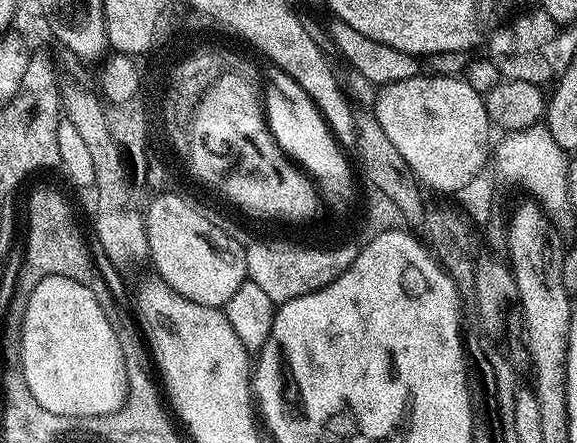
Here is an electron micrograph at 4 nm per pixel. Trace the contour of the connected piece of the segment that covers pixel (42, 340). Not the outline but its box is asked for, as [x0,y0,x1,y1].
[21,276,129,418]

